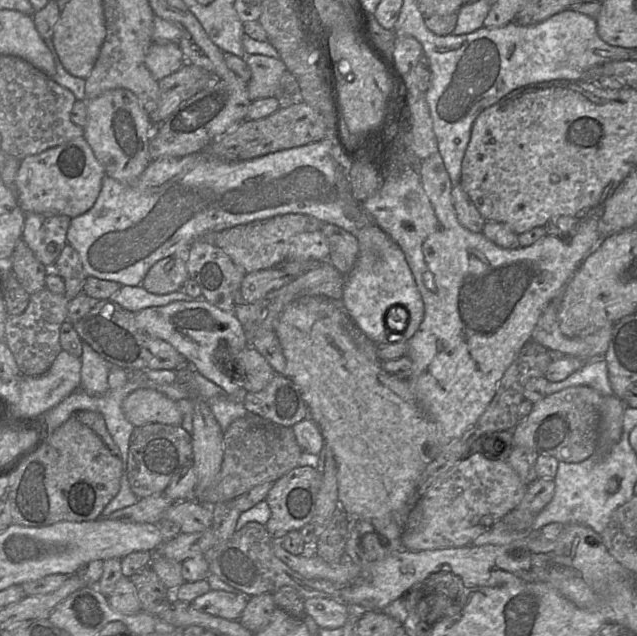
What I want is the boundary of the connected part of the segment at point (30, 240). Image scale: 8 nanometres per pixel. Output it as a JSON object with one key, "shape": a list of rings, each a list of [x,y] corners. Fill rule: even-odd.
{"shape":[[[25,215],[22,239],[44,266],[54,266],[66,244],[70,222],[66,215]]]}

